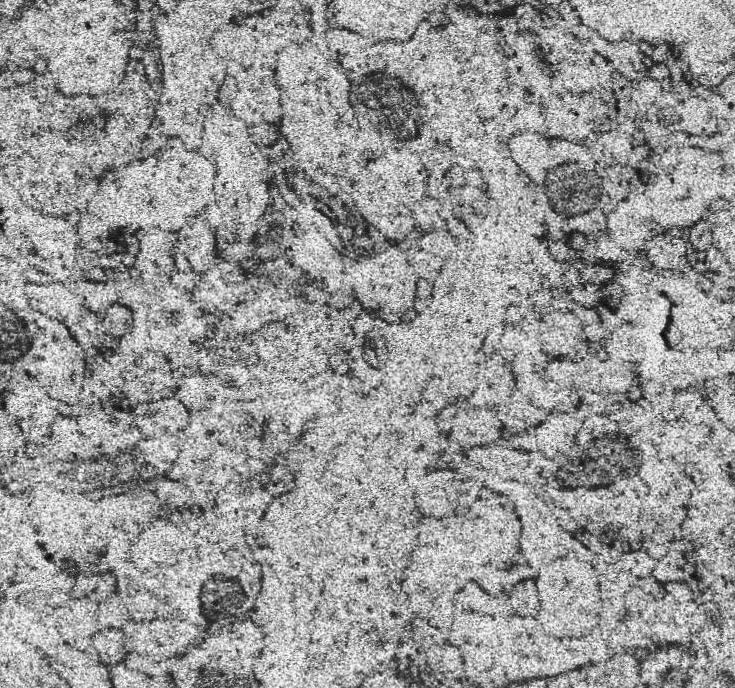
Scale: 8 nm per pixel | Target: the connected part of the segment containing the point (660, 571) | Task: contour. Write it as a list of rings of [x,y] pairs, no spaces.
[[[669,552],[661,560],[657,560],[653,576],[659,582],[671,582],[671,580],[683,580],[683,554],[681,552]]]

